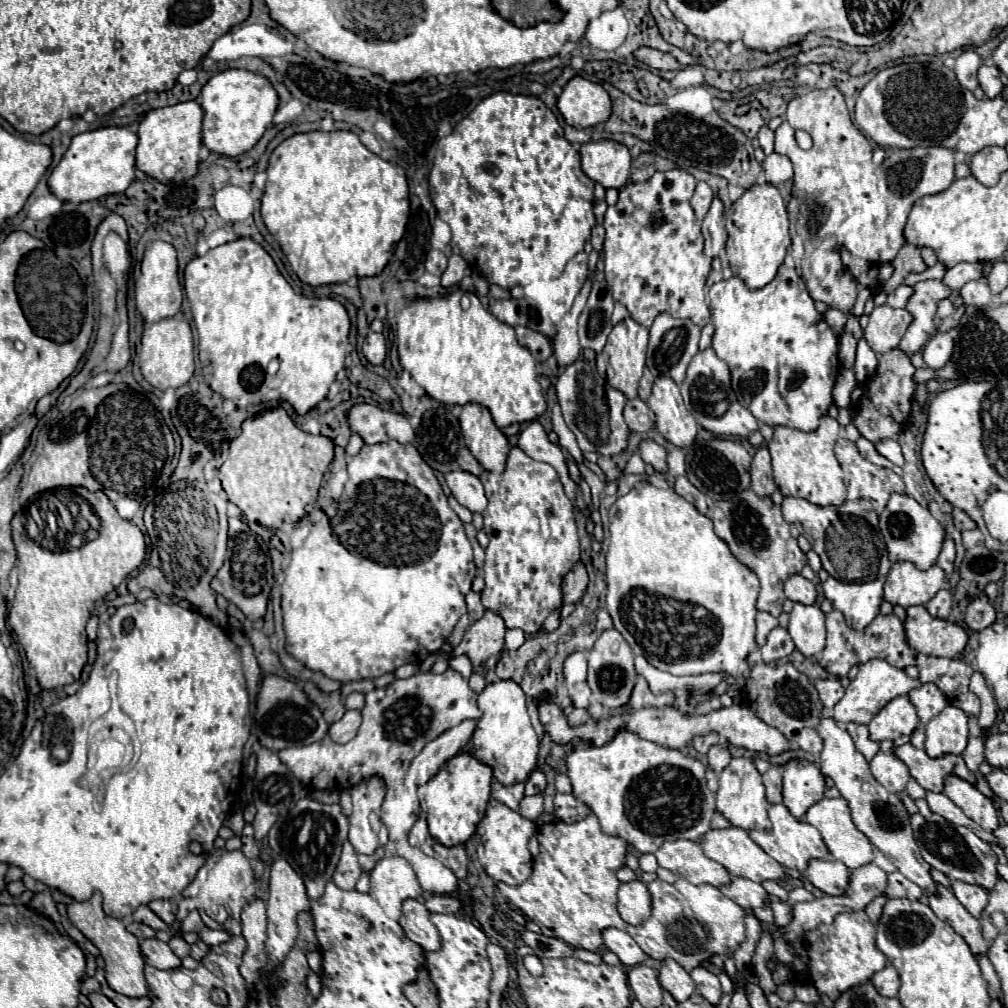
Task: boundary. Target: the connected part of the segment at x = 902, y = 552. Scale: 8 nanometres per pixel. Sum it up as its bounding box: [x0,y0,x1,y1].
[880,493,944,569]

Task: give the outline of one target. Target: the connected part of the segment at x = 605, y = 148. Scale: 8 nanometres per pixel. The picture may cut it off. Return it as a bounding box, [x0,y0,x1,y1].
[580,141,630,189]

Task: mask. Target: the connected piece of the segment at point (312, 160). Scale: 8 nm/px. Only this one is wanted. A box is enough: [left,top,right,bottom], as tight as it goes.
[262,131,410,283]

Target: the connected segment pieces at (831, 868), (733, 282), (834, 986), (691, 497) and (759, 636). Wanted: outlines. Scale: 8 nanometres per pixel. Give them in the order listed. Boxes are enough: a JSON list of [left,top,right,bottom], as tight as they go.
[[804,859,850,895],[710,265,840,431],[796,911,886,1001],[674,477,708,515],[756,613,778,647]]

